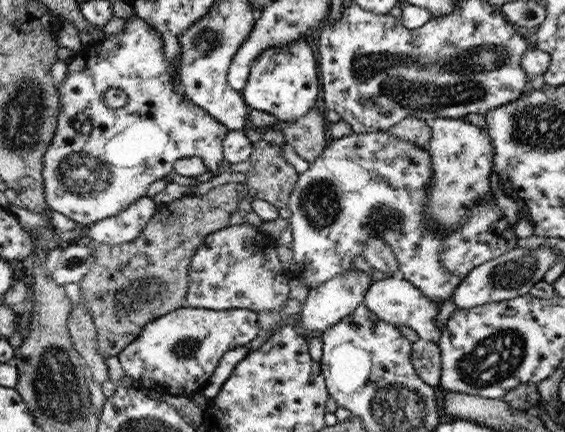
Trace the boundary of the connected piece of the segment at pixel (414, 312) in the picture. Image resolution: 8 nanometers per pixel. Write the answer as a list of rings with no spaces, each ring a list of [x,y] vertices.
[[[392,276],[374,281],[364,296],[363,305],[384,322],[412,328],[426,342],[437,344],[442,336],[441,329],[436,325],[440,304],[427,298],[418,287],[403,277]]]

